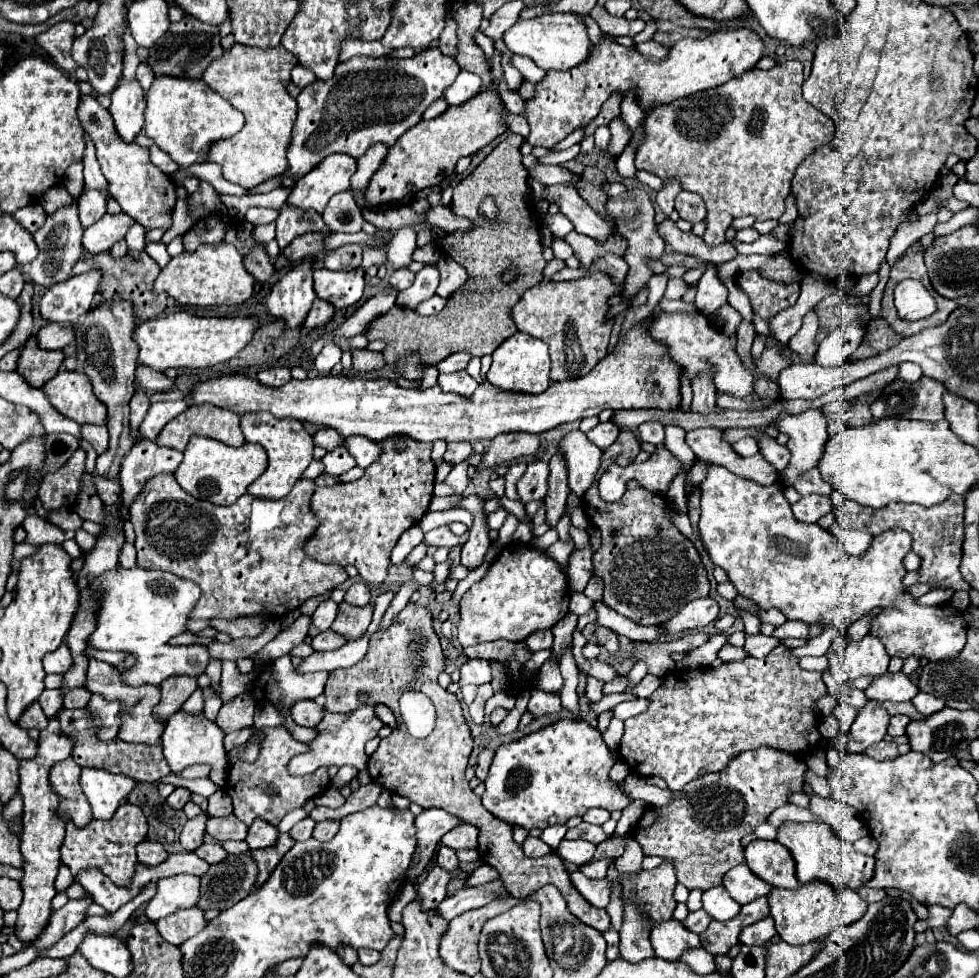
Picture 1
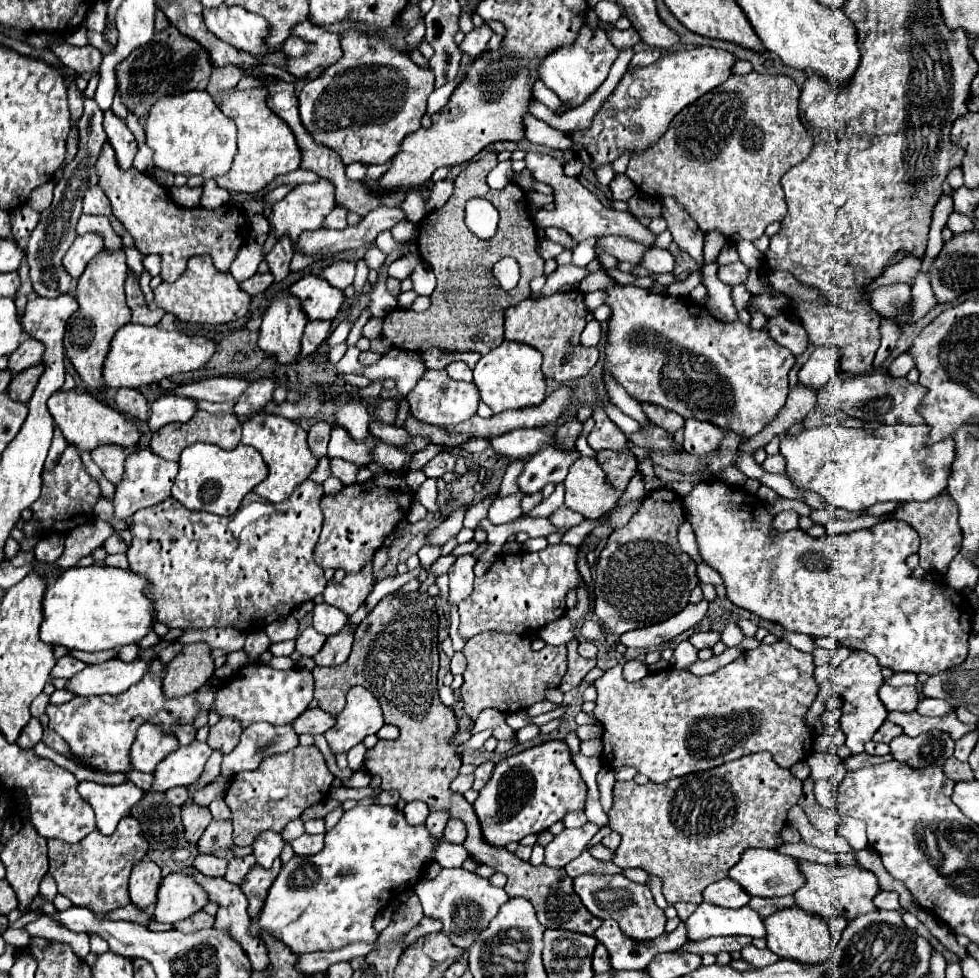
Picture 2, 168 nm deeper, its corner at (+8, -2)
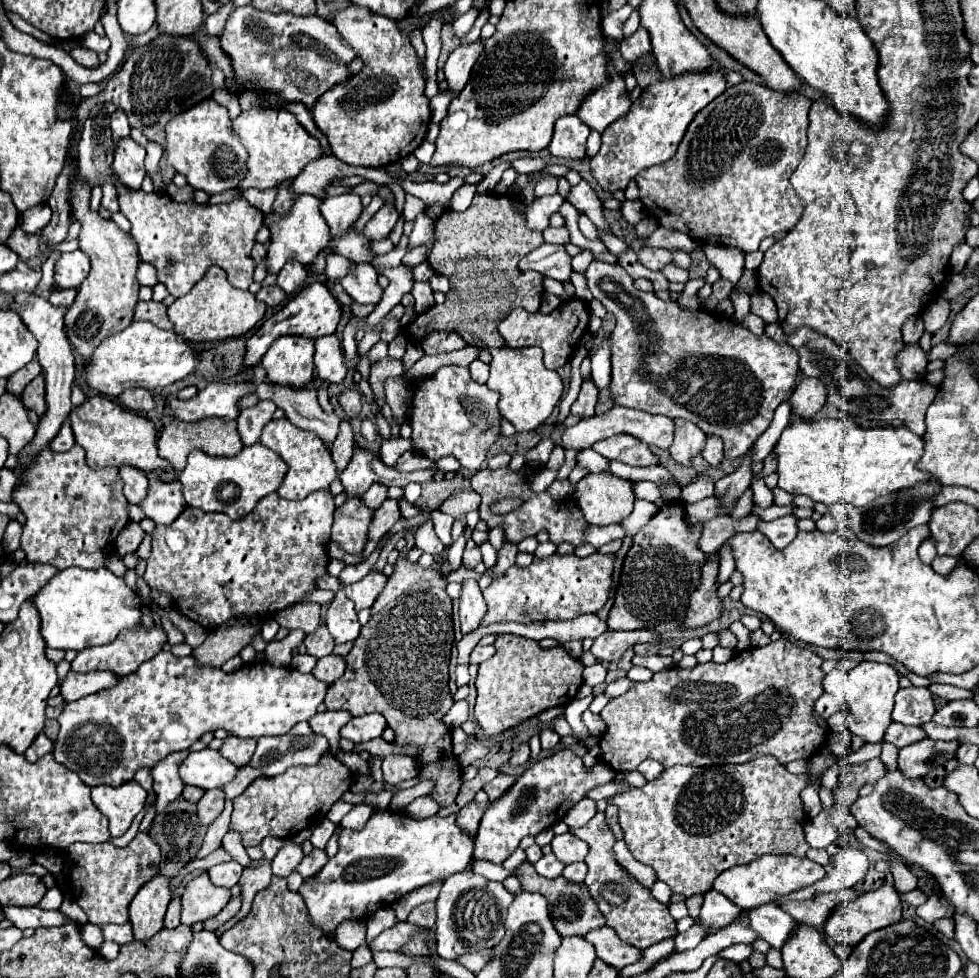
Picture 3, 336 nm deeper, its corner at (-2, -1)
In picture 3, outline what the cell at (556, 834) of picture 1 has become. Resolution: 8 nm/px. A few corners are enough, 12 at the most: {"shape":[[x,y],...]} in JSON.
{"shape":[[553,854],[535,862],[541,876],[561,876],[563,864]]}

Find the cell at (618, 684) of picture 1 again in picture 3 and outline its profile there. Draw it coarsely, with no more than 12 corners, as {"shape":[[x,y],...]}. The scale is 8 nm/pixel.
{"shape":[[633,666],[627,678],[635,682],[651,680],[653,672],[643,666]]}

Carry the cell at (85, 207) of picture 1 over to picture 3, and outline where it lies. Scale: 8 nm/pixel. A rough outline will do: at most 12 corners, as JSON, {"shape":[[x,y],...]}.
{"shape":[[113,182],[103,184],[101,206],[119,212],[117,190]]}

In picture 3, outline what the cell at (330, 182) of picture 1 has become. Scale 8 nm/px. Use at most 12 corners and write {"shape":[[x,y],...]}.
{"shape":[[299,194],[271,216],[269,272],[313,264],[329,244],[321,198]]}

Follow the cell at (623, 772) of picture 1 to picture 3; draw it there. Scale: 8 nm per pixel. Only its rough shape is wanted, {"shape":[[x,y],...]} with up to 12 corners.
{"shape":[[655,760],[639,764],[647,780],[655,780],[663,772],[663,766]]}

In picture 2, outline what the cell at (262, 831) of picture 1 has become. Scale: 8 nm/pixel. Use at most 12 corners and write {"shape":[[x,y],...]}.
{"shape":[[263,831],[253,843],[253,855],[265,869],[283,851],[279,833]]}

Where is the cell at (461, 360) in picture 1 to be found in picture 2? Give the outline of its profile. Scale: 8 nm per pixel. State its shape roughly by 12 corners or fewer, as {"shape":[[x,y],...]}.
{"shape":[[463,361],[447,367],[453,379],[471,381],[471,369]]}

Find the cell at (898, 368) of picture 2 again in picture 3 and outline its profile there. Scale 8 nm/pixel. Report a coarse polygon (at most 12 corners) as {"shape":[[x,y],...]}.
{"shape":[[941,342],[927,352],[927,362],[947,360],[955,354],[951,344]]}

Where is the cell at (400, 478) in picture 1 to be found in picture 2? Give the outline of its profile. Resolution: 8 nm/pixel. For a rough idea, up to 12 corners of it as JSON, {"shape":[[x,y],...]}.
{"shape":[[405,475],[321,499],[317,565],[357,573],[409,513]]}

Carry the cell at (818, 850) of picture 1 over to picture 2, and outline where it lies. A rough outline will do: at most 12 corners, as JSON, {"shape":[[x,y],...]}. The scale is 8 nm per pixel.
{"shape":[[799,861],[797,907],[821,919],[875,911],[881,891],[863,867]]}

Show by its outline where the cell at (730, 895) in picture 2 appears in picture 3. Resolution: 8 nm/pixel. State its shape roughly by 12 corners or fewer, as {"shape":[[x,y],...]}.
{"shape":[[717,890],[705,894],[701,922],[727,926],[741,908]]}

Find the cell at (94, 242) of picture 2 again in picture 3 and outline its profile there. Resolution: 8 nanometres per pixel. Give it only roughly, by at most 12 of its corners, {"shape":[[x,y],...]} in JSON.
{"shape":[[85,252],[63,254],[53,286],[77,288],[89,274]]}

